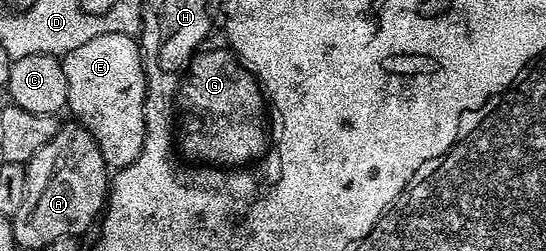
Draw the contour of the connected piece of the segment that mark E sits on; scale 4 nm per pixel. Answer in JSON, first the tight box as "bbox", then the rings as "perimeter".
{"bbox":[61,33,146,167],"perimeter":[[[104,33],[84,41],[61,60],[68,81],[66,107],[99,143],[106,166],[127,167],[140,157],[146,136],[146,65],[135,36]]]}

